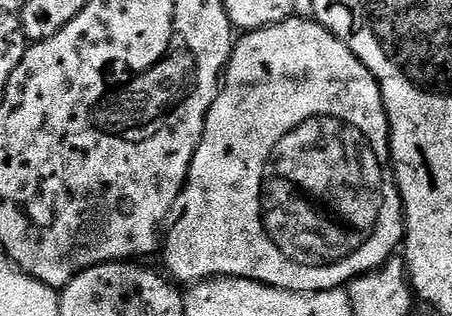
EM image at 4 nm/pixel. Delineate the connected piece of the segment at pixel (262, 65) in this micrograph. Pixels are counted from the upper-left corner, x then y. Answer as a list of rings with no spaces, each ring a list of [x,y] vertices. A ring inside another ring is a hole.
[[[294,17],[276,23],[273,27],[264,27],[258,31],[242,34],[236,40],[233,58],[230,59],[229,66],[223,76],[221,90],[217,93],[217,99],[207,113],[203,137],[199,141],[197,152],[191,161],[189,179],[185,182],[183,192],[185,212],[182,213],[181,220],[170,229],[169,236],[166,239],[164,236],[163,239],[166,267],[164,267],[164,270],[178,284],[192,285],[200,283],[203,279],[232,277],[235,279],[255,279],[259,283],[268,283],[269,286],[278,287],[284,291],[303,291],[306,293],[330,291],[336,287],[345,287],[353,279],[357,279],[369,271],[376,271],[376,269],[381,268],[388,262],[390,256],[398,250],[399,241],[405,238],[404,218],[397,217],[394,223],[393,220],[392,222],[385,222],[379,229],[379,237],[374,237],[372,241],[365,241],[365,236],[353,230],[352,227],[330,217],[324,210],[321,210],[322,212],[316,211],[312,207],[314,204],[308,198],[305,198],[305,196],[312,197],[313,187],[317,187],[317,183],[309,183],[309,179],[313,179],[313,171],[309,171],[309,167],[313,167],[313,147],[309,147],[309,143],[297,143],[297,147],[289,147],[289,131],[293,131],[293,127],[301,127],[301,119],[309,119],[309,123],[313,123],[313,119],[317,119],[317,131],[313,131],[313,135],[317,135],[317,151],[321,151],[321,147],[325,147],[325,143],[321,143],[321,139],[333,139],[333,147],[341,147],[341,143],[345,143],[345,147],[374,147],[374,149],[380,151],[388,151],[389,149],[389,118],[385,112],[381,87],[372,73],[353,56],[351,49],[347,49],[347,45],[336,39],[326,27],[322,27],[320,23],[310,21],[305,17]],[[293,159],[297,159],[296,181],[293,180]]]

